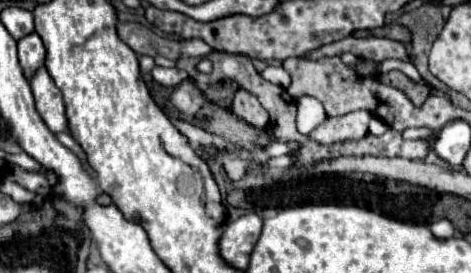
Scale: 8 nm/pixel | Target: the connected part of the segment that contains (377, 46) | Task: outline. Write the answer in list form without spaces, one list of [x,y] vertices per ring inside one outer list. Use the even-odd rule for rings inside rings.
[[[345,37],[341,41],[335,41],[331,45],[323,45],[305,57],[309,59],[319,59],[319,57],[333,57],[341,55],[345,51],[355,53],[361,59],[371,59],[371,61],[385,61],[385,59],[401,59],[407,61],[409,53],[403,43],[387,39],[387,37],[367,37],[367,39],[355,39],[355,37]]]

